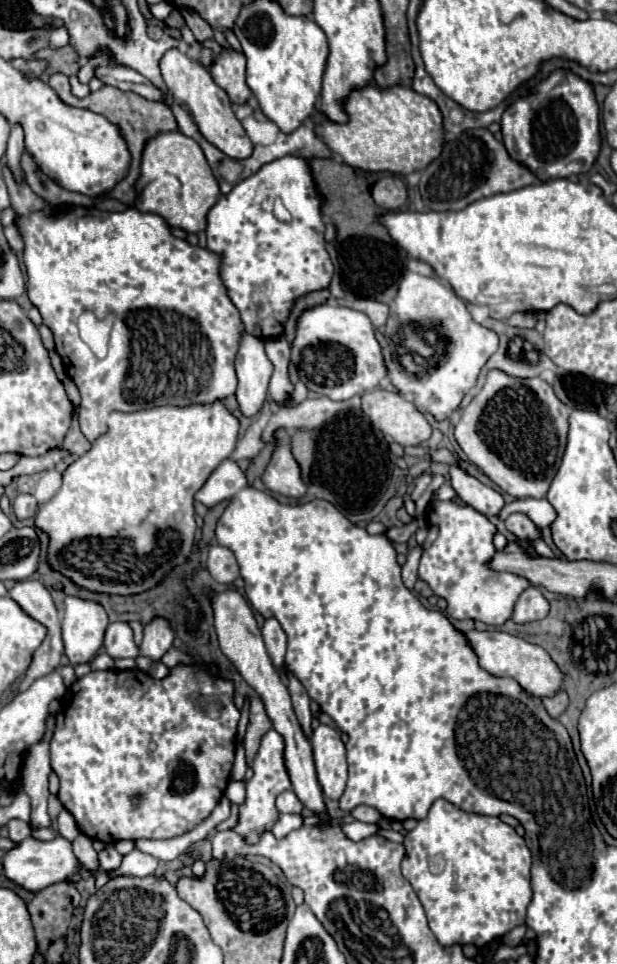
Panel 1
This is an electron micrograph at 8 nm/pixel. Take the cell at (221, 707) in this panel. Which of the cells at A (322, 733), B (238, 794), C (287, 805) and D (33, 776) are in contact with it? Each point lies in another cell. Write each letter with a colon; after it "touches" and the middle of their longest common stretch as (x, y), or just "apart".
A: apart
B: touches (226, 787)
C: apart
D: touches (50, 745)

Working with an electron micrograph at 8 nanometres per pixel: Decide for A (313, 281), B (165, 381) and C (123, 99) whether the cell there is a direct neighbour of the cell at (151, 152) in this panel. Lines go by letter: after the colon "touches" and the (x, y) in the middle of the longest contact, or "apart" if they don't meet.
A: touches (210, 209)
B: touches (153, 212)
C: touches (141, 160)

